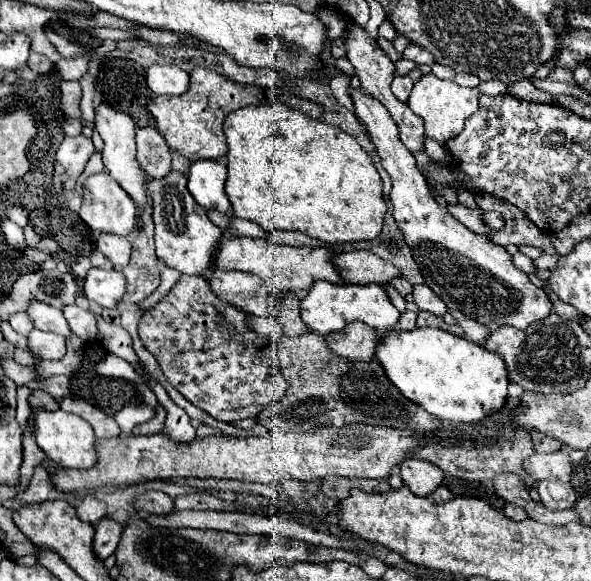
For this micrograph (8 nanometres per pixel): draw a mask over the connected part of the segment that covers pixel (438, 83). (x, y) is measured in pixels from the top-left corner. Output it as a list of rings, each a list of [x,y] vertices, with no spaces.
[[[427,73],[419,81],[415,81],[415,87],[411,91],[407,105],[413,109],[413,113],[417,113],[425,121],[425,135],[445,145],[447,139],[463,131],[465,119],[479,109],[479,89],[461,87],[453,81],[439,79],[433,73]]]

